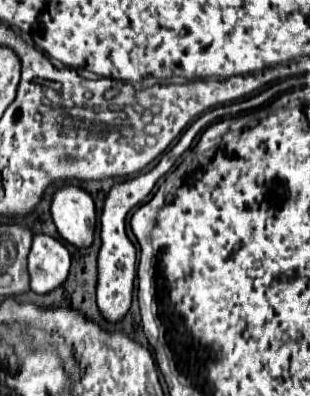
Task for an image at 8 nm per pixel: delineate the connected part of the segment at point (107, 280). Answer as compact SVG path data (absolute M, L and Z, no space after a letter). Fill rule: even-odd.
M272 86L272 88L268 88L268 90L264 90L264 92L256 94L256 96L252 96L252 98L248 98L248 100L234 102L234 104L228 104L228 106L218 106L218 108L214 108L214 110L204 112L204 116L200 116L200 118L182 134L182 138L178 140L178 144L176 144L170 152L166 152L166 154L160 158L160 162L158 162L152 170L148 170L148 172L144 172L144 174L138 174L138 176L132 178L132 180L118 182L116 186L112 186L112 190L110 190L108 196L106 196L104 212L102 212L102 218L100 218L102 248L100 248L100 254L98 254L98 308L100 308L100 314L102 314L108 322L118 324L118 322L126 316L126 312L130 310L130 304L132 304L134 278L136 278L136 248L134 248L134 244L130 242L130 238L126 236L126 216L128 216L128 212L130 212L134 206L138 206L140 202L146 200L146 196L152 192L152 188L154 188L154 184L158 182L158 178L164 176L164 174L174 166L174 162L182 156L184 150L188 150L188 146L192 144L192 140L196 138L196 134L198 134L202 128L206 128L206 126L208 126L210 122L214 122L214 120L220 120L220 118L226 118L226 116L234 116L234 114L238 114L238 112L242 112L242 110L256 108L256 106L260 106L260 104L272 100L272 98L278 96L278 94L280 94L278 86Z

